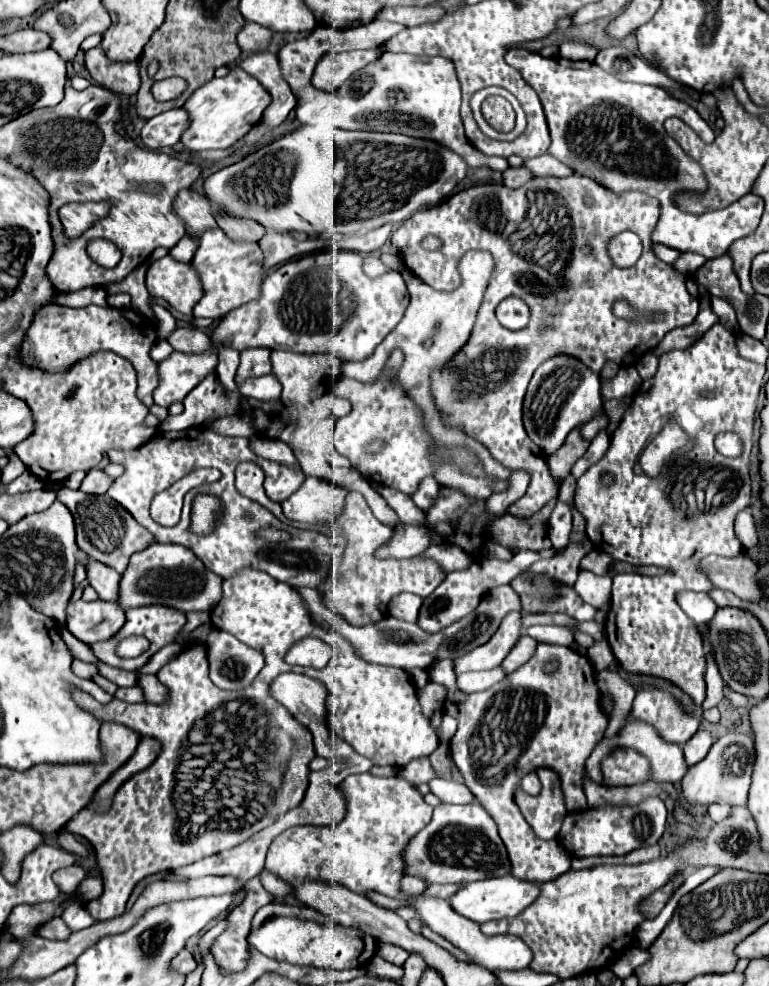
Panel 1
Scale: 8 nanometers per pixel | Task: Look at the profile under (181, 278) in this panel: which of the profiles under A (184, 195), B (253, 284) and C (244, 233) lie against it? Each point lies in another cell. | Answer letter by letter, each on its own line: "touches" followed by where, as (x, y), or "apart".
A: apart
B: touches (201, 287)
C: apart

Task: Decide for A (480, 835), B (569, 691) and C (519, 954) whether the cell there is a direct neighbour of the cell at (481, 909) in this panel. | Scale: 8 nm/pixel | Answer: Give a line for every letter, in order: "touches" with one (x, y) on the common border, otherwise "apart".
A: touches (486, 879)
B: touches (524, 879)
C: touches (461, 914)

